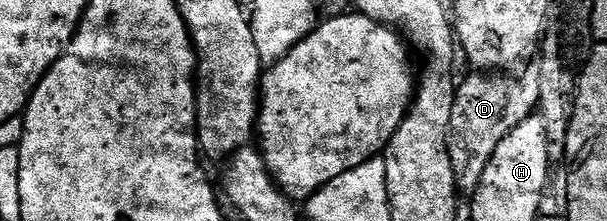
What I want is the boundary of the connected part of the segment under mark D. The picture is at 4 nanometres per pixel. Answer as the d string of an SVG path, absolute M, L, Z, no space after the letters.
M475 71L471 74L472 77L464 81L462 78L458 82L447 127L447 151L451 156L451 165L460 174L467 173L467 177L460 176L457 181L458 188L466 191L474 190L479 184L487 160L501 139L513 127L517 127L517 123L528 120L539 103L537 89L515 77L496 75L491 71Z

